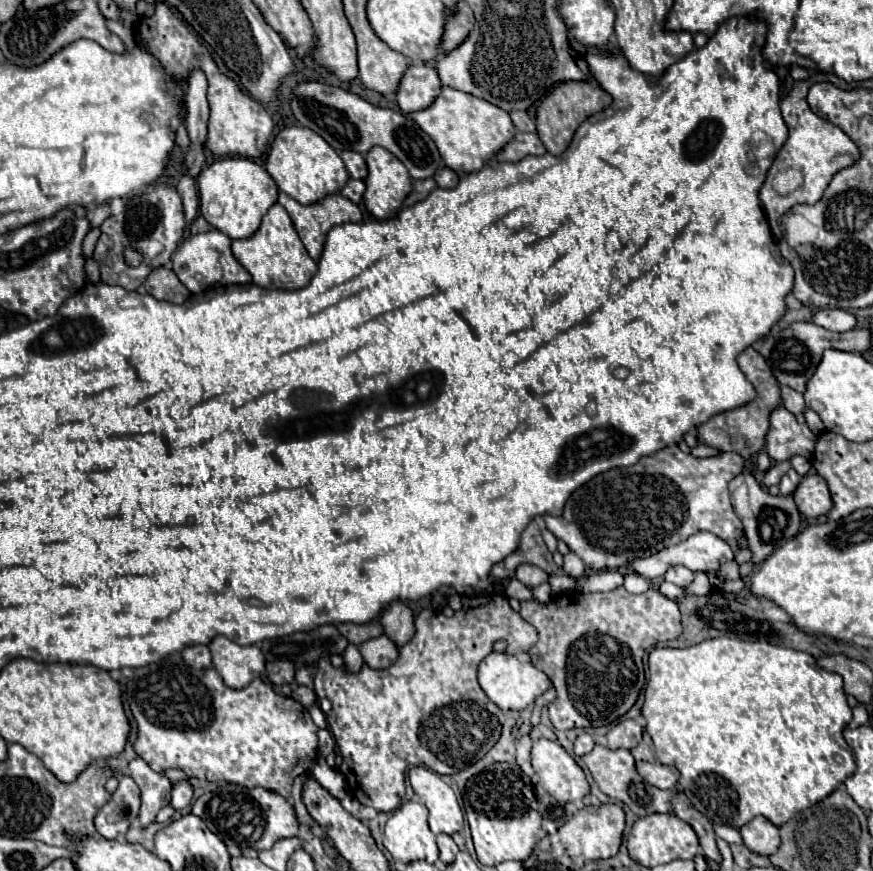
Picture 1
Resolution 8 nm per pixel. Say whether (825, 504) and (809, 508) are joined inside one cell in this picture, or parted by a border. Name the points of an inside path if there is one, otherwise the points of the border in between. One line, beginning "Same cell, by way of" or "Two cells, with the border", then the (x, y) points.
Same cell, by way of (809, 511)

